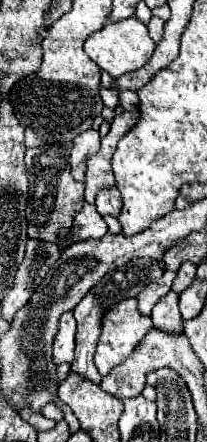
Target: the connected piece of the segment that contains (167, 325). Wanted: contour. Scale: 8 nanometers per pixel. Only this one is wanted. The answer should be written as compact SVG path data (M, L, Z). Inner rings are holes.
M168 292L152 310L152 322L158 330L166 334L182 334L182 316L178 310L178 296L176 292Z

